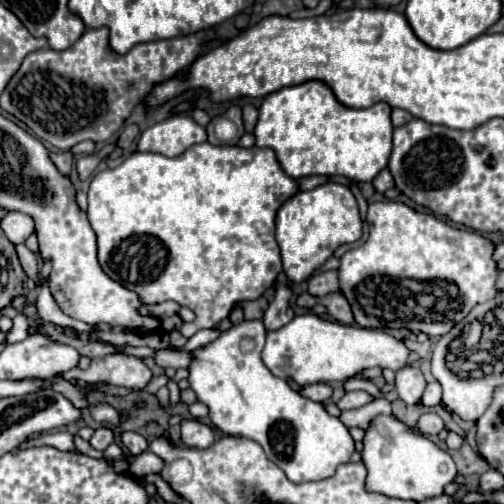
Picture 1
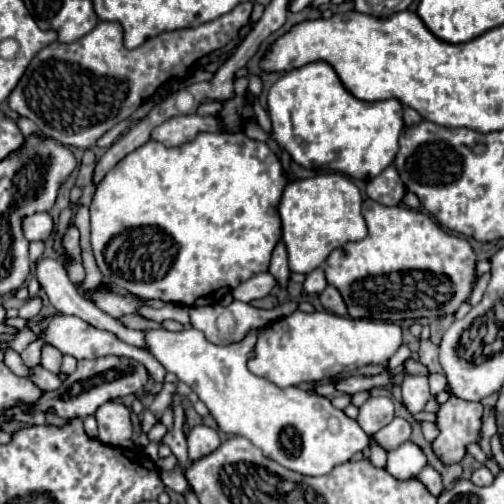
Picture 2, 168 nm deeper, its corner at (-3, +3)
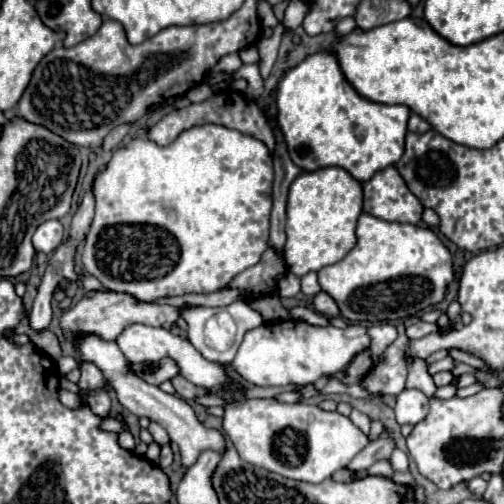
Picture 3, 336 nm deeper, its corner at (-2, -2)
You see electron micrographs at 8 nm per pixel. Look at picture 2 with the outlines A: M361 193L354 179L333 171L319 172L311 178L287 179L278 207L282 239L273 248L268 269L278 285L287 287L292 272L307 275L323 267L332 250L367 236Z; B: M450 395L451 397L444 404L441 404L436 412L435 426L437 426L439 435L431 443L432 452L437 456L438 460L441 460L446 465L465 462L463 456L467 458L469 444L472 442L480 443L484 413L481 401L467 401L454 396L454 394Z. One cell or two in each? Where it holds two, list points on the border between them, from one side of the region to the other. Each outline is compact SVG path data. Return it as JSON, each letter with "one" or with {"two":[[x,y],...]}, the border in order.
{"A":{"two":[[282,239],[287,254],[287,265],[291,272]]},"B":"one"}

